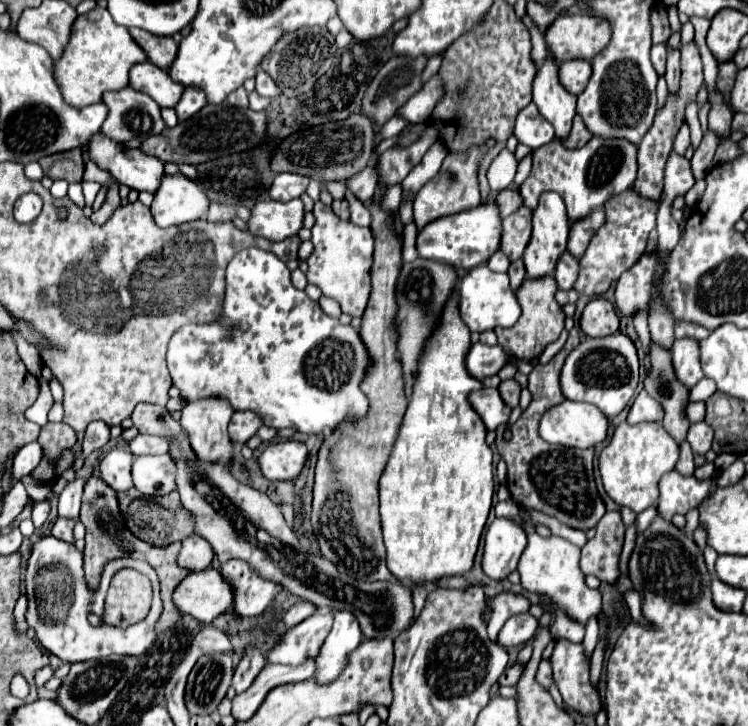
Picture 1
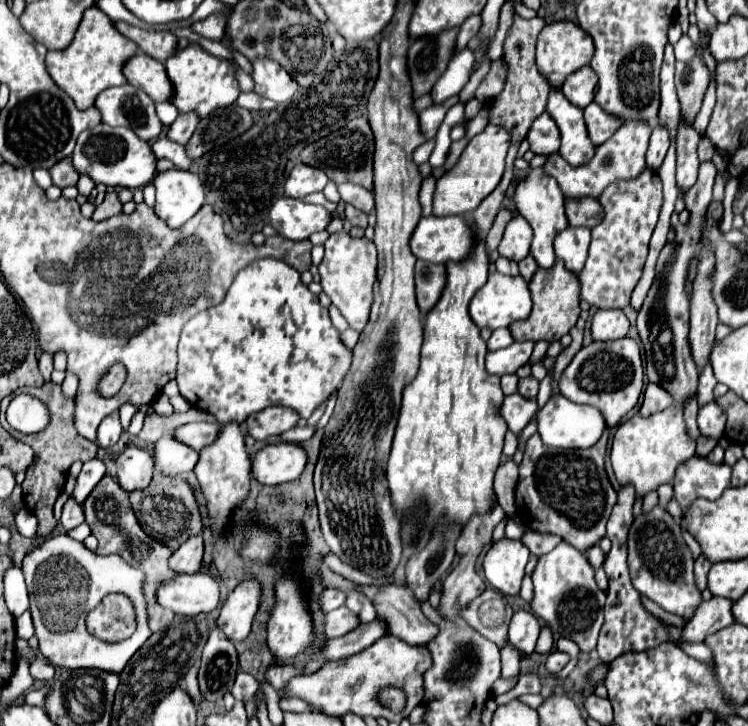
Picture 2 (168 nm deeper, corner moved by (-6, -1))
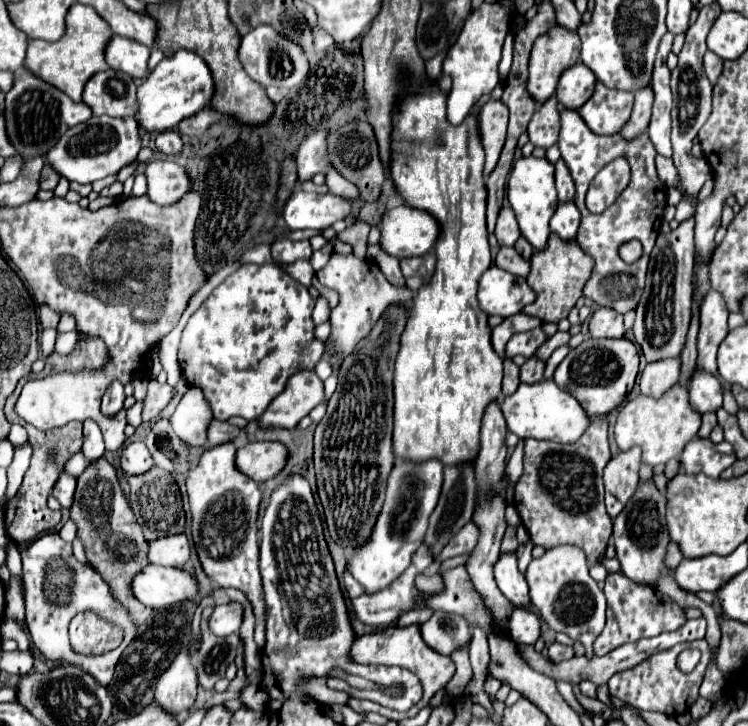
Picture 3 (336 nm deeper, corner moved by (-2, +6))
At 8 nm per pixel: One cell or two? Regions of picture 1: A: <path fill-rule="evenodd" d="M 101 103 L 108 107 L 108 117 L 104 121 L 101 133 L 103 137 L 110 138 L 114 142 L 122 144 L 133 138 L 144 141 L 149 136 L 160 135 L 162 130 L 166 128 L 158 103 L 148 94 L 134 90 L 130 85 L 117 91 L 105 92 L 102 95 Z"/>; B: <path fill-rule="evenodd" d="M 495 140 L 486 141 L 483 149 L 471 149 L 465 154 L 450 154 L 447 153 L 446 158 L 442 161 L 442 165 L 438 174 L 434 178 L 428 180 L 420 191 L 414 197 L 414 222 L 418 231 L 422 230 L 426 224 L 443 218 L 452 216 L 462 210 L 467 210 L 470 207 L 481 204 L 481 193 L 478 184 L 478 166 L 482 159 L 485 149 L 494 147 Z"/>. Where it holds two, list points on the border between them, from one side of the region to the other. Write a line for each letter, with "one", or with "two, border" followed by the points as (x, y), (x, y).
A: one
B: one

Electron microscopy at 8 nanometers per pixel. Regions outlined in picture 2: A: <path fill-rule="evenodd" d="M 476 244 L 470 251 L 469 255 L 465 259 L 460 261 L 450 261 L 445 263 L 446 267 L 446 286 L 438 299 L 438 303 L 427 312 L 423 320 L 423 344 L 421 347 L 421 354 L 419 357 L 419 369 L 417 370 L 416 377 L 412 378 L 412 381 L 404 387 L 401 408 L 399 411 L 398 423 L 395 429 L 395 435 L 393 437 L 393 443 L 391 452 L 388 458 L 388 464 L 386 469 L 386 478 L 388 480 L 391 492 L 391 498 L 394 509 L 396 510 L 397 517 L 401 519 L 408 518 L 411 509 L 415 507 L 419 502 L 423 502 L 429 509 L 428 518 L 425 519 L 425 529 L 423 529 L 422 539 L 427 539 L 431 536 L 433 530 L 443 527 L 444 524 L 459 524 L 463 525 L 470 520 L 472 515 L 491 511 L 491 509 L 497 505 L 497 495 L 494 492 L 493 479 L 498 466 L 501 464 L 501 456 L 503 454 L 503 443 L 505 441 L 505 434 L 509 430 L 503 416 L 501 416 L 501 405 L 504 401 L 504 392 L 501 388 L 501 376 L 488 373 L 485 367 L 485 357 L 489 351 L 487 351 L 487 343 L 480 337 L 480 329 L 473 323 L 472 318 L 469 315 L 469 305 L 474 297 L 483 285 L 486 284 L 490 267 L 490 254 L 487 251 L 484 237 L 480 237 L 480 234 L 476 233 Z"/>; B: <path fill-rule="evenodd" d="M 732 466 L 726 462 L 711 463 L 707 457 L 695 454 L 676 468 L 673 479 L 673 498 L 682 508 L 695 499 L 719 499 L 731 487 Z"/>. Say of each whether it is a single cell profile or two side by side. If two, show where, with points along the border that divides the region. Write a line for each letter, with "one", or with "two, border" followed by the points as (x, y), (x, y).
A: one
B: one

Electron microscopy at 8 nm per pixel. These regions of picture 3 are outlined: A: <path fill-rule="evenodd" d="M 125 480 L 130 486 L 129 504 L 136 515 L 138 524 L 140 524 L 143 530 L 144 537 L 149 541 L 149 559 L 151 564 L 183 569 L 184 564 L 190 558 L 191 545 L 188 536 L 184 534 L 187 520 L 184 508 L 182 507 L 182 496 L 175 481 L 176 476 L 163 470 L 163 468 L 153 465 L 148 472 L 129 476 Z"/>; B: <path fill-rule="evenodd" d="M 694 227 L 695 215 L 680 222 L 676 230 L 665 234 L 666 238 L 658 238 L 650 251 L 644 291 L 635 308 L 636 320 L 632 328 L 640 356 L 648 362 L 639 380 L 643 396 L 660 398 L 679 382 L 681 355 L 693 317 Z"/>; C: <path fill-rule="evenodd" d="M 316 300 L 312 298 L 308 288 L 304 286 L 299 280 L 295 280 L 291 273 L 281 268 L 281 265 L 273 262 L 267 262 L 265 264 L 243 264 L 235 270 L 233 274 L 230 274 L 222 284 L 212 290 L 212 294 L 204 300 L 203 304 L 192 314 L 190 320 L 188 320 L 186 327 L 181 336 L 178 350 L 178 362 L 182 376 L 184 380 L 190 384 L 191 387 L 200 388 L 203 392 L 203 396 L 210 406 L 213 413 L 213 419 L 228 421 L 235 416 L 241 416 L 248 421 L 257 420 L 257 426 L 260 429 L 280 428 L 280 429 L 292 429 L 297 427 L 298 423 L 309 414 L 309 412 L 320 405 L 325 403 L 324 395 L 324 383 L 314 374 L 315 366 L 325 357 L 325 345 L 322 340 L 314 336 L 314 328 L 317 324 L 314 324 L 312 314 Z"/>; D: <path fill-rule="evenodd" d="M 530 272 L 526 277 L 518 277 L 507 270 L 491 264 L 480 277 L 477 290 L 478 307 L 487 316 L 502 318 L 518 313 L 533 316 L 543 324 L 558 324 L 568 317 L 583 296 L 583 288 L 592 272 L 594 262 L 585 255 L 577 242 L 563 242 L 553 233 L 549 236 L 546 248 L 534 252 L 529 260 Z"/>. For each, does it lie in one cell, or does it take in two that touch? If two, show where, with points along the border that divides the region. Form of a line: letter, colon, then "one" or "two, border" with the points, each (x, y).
A: two, border (183, 533), (164, 535), (149, 542)
B: two, border (680, 357), (657, 359), (648, 363)
C: two, border (313, 371), (305, 370), (294, 373), (287, 380), (285, 388), (263, 410), (257, 419)
D: two, border (525, 277), (526, 283), (535, 293), (535, 297), (521, 312)

